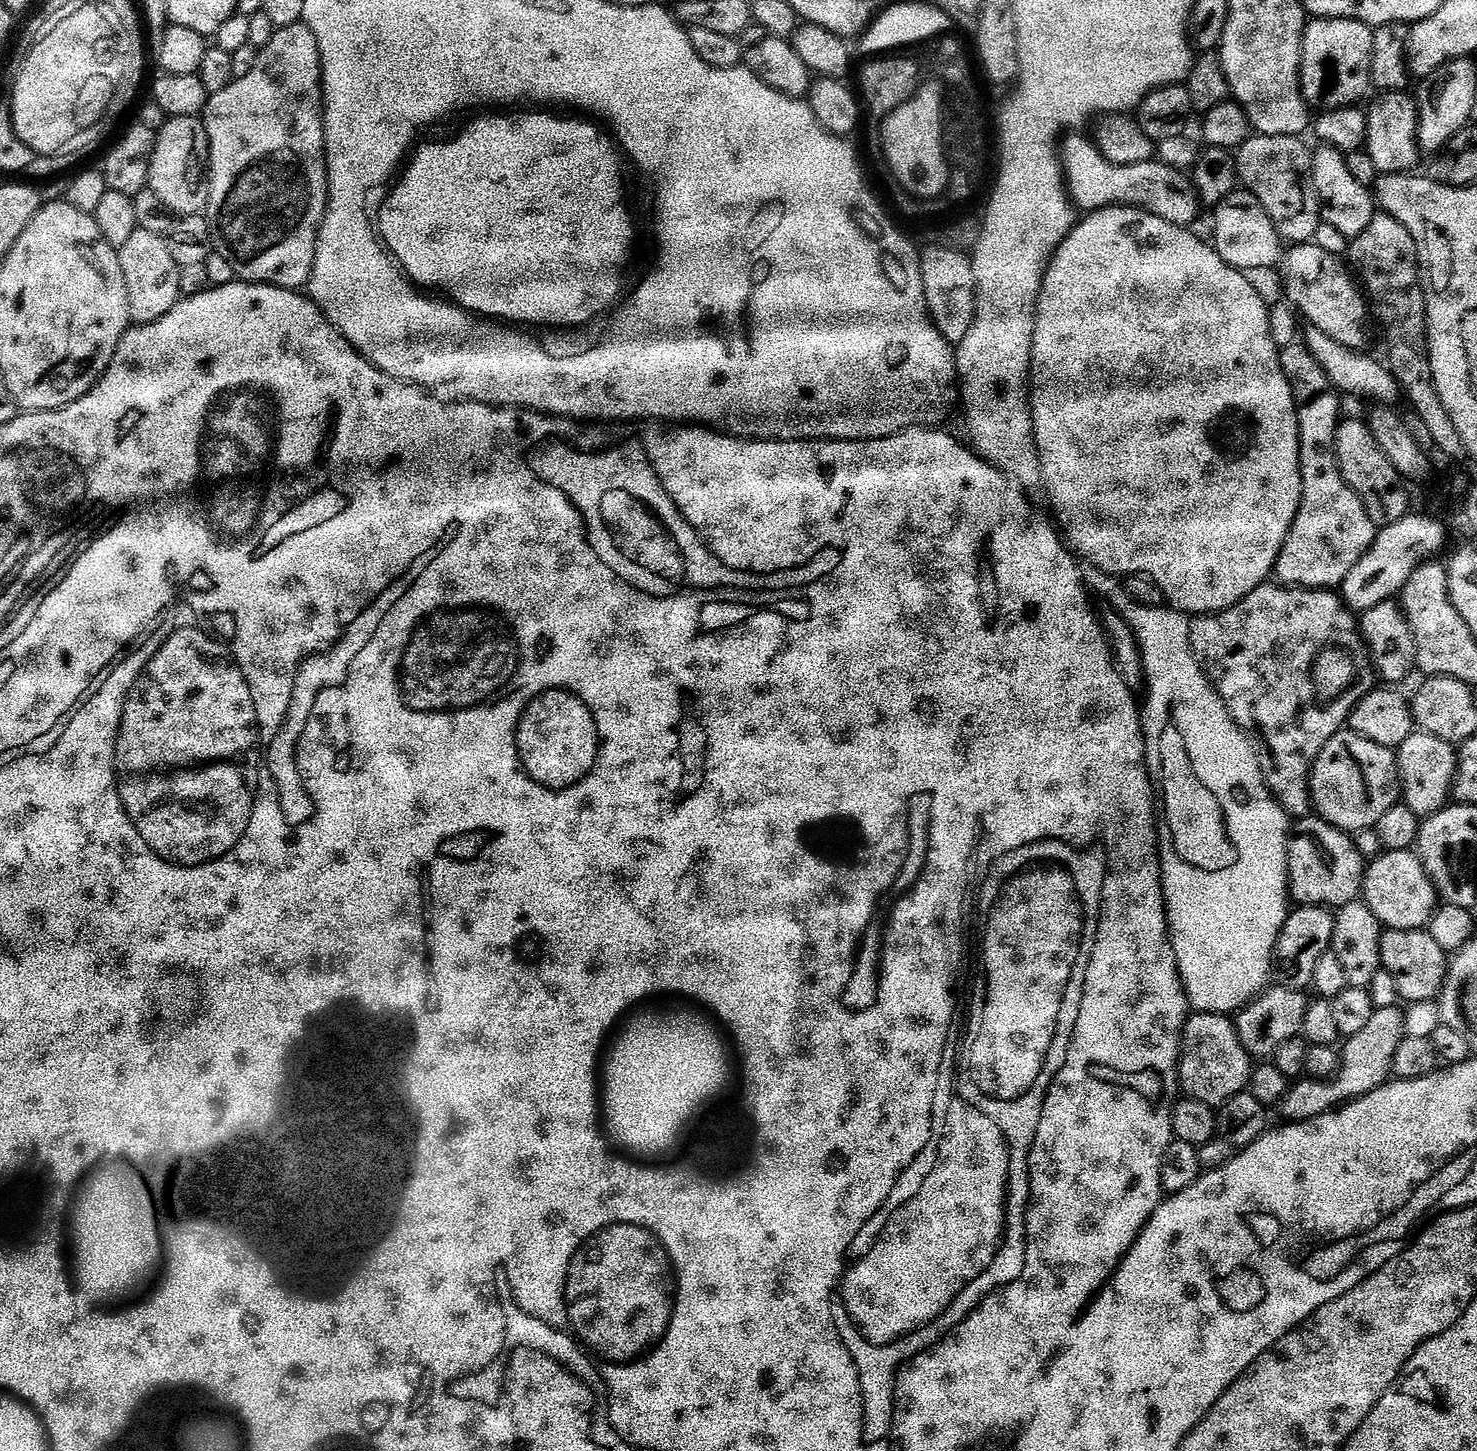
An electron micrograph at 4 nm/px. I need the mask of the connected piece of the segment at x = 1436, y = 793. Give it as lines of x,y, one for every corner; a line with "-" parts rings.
1413,730
1410,738
1406,738
1406,742
1402,742
1402,746
1395,749
1395,754
1396,765
1400,771
1402,803
1421,818
1442,811
1454,792
1457,749
1445,740
1434,738
1429,732

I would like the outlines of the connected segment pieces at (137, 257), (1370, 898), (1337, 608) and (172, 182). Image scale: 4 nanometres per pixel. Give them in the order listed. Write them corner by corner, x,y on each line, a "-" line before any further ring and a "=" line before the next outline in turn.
138,226
126,241
126,246
118,249
122,274
126,282
126,294
130,298
128,311
131,323
154,324
158,318
170,314
173,307
180,303
180,276
182,270
176,265
174,254
168,240
144,226
=
1415,851
1379,853
1376,861
1369,863
1364,869
1364,886
1362,899
1370,910
1374,910
1374,918
1388,930
1393,932
1414,932
1424,930
1432,923
1432,915
1438,910
1438,893
1431,880
1425,874
1424,867
=
1265,582
1257,586
1247,598
1224,612
1217,612
1207,616
1198,616
1191,621
1190,635
1192,637
1192,652
1197,660
1202,662
1202,667
1212,682
1213,688
1222,698
1226,710
1232,715
1232,721
1248,735
1248,741
1256,749
1256,757
1260,763
1260,769
1264,775
1264,782
1268,786
1272,799
1279,804
1280,809
1287,812
1289,817
1304,818
1310,812
1310,777
1312,766
1316,763
1318,754
1347,725
1348,717
1352,715
1352,709
1356,703
1373,691
1374,669
1368,655
1367,647
1358,631
1358,620
1352,615
1342,603
1341,597
1332,590
1305,590
1303,588
1288,589
1276,582
=
174,116
171,117
170,124
172,124
173,132
172,136
168,132
163,130
157,131
156,145
154,146
154,154
152,155
152,161
150,162
150,174
148,175
148,188
150,192
153,192
170,211
176,212
180,216
195,216
205,211
204,207
209,207
210,201
208,198
208,135
204,129
204,122
200,116

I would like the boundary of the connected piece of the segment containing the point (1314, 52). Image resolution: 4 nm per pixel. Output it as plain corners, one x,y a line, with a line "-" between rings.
1316,18
1305,27
1304,45
1300,48
1300,93
1304,96
1304,102
1308,105
1309,109
1316,110
1316,108
1321,108
1319,111
1327,114
1330,112
1338,112
1345,108
1351,108
1361,103
1359,100
1367,92
1370,92
1372,88
1372,34
1373,29
1357,20
1322,20

